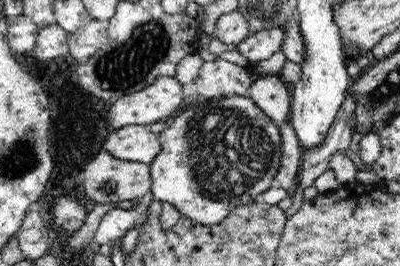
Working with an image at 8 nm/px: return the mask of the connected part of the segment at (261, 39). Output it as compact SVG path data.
M276 25L248 36L235 47L240 55L244 55L249 63L254 64L271 59L276 51L281 51L282 41L284 41L284 30Z

